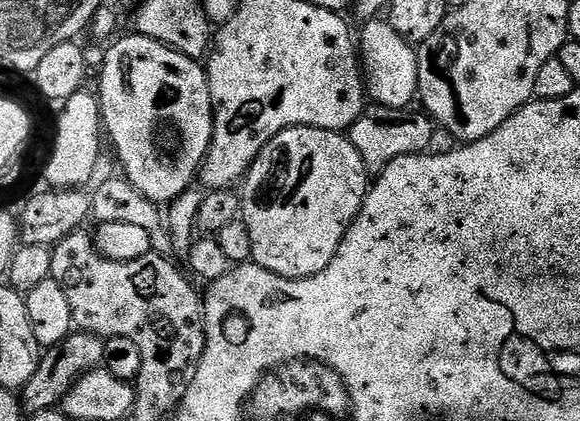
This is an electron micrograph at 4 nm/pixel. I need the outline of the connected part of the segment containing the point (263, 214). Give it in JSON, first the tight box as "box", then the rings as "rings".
{"box":[239,125,371,281],"rings":[[[297,125],[275,135],[261,148],[239,189],[241,217],[247,231],[251,231],[252,264],[292,281],[319,275],[319,271],[335,259],[350,225],[361,215],[370,184],[371,175],[344,132],[332,133],[310,125]]]}

